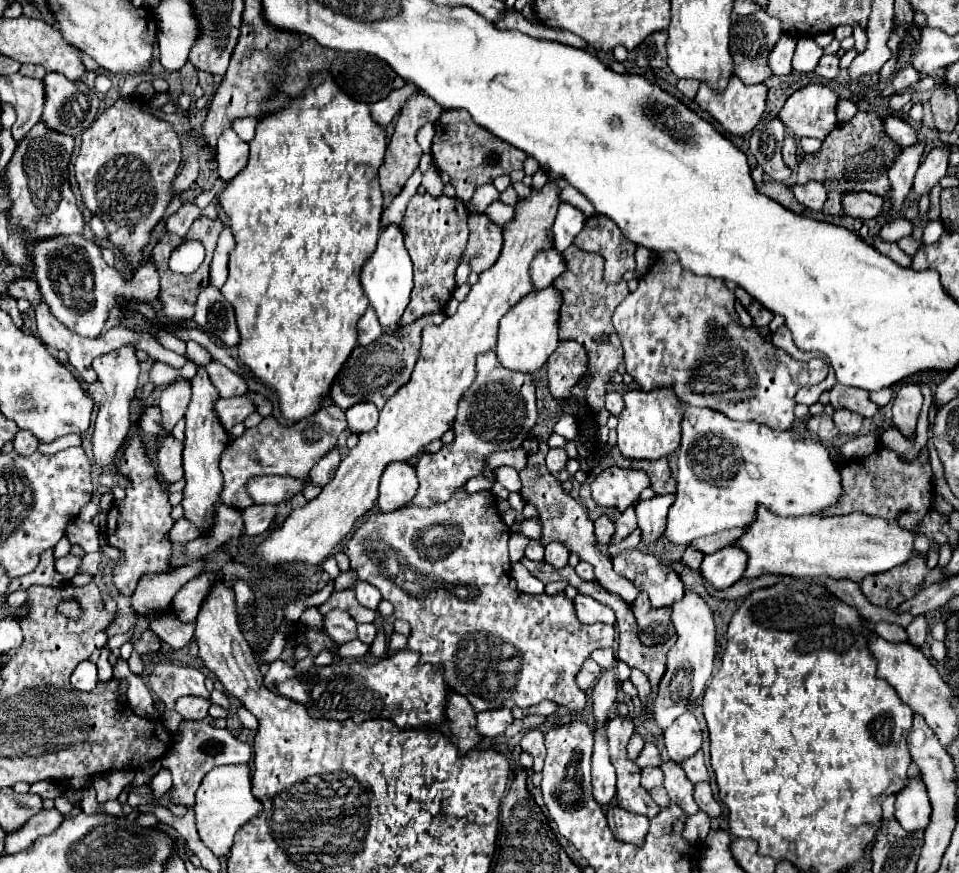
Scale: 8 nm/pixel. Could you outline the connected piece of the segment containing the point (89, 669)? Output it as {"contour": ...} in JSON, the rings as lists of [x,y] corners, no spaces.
{"contour":[[[83,661],[71,675],[71,685],[79,691],[91,691],[97,685],[97,665],[91,661]]]}

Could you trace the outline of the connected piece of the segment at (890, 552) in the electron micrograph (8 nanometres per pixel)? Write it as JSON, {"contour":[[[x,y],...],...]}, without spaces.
{"contour":[[[757,507],[755,519],[745,527],[745,533],[735,539],[733,545],[743,549],[749,557],[745,569],[745,577],[749,579],[777,573],[797,579],[831,577],[859,583],[869,573],[887,571],[899,563],[905,563],[913,553],[913,535],[903,531],[897,523],[887,523],[885,519],[863,513],[849,513],[839,517],[779,517],[765,507]]]}

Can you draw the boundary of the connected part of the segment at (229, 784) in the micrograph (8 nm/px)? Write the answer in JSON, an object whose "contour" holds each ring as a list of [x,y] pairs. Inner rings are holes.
{"contour":[[[221,765],[211,769],[203,783],[197,789],[197,803],[195,803],[195,821],[201,841],[213,851],[217,857],[227,857],[235,833],[261,811],[259,799],[251,793],[251,771],[247,765]]]}

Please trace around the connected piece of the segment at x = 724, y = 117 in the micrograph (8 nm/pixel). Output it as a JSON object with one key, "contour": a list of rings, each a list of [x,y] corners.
{"contour":[[[733,75],[725,87],[725,91],[713,91],[711,87],[707,87],[707,83],[701,83],[695,101],[701,105],[701,109],[709,111],[725,131],[733,133],[733,135],[743,135],[753,131],[753,127],[757,125],[757,121],[761,119],[763,111],[765,111],[765,95],[767,95],[767,87],[763,83],[757,85],[743,85],[741,79],[737,75]]]}

